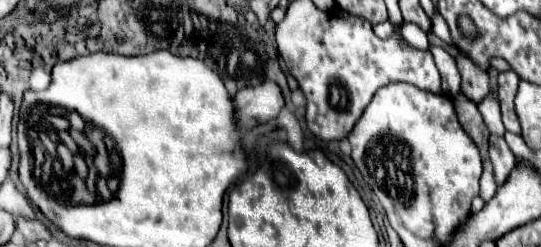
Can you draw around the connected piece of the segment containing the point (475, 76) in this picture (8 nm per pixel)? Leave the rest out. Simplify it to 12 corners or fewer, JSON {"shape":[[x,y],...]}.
{"shape":[[457,57],[461,91],[475,103],[491,93],[485,71]]}

